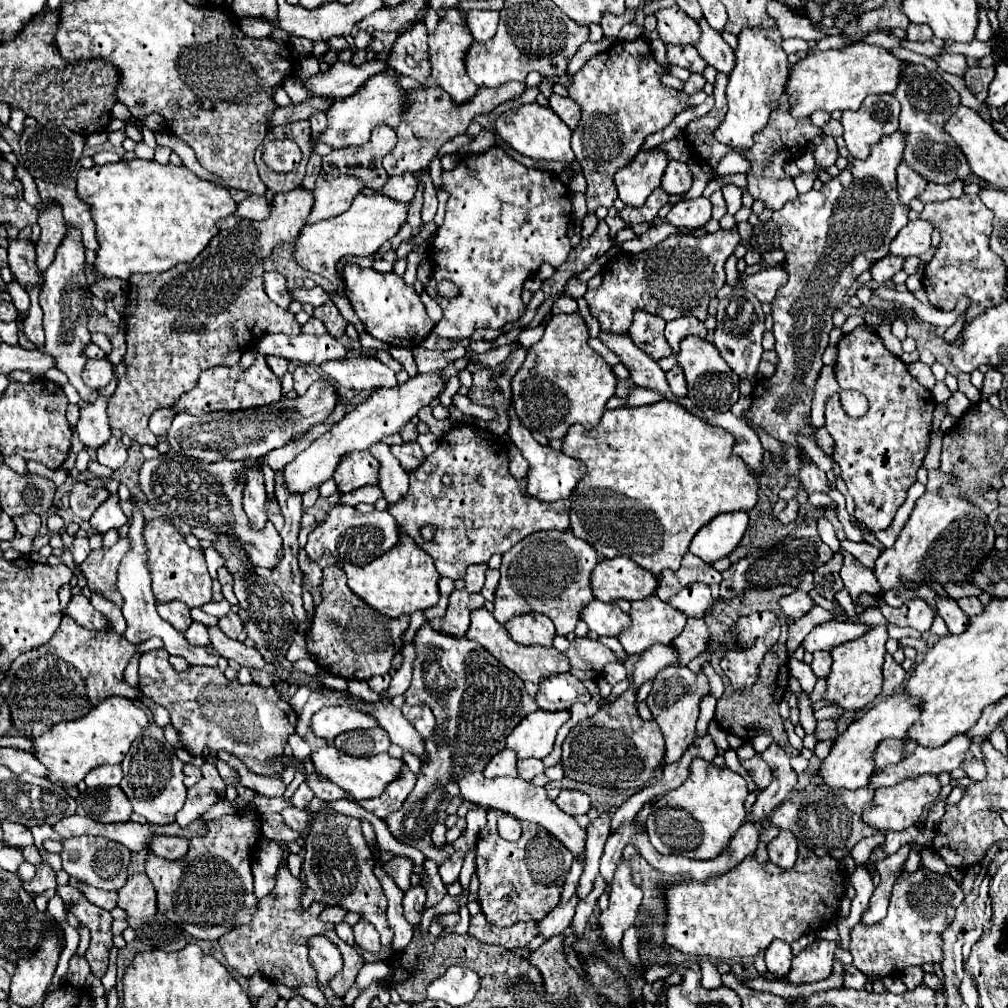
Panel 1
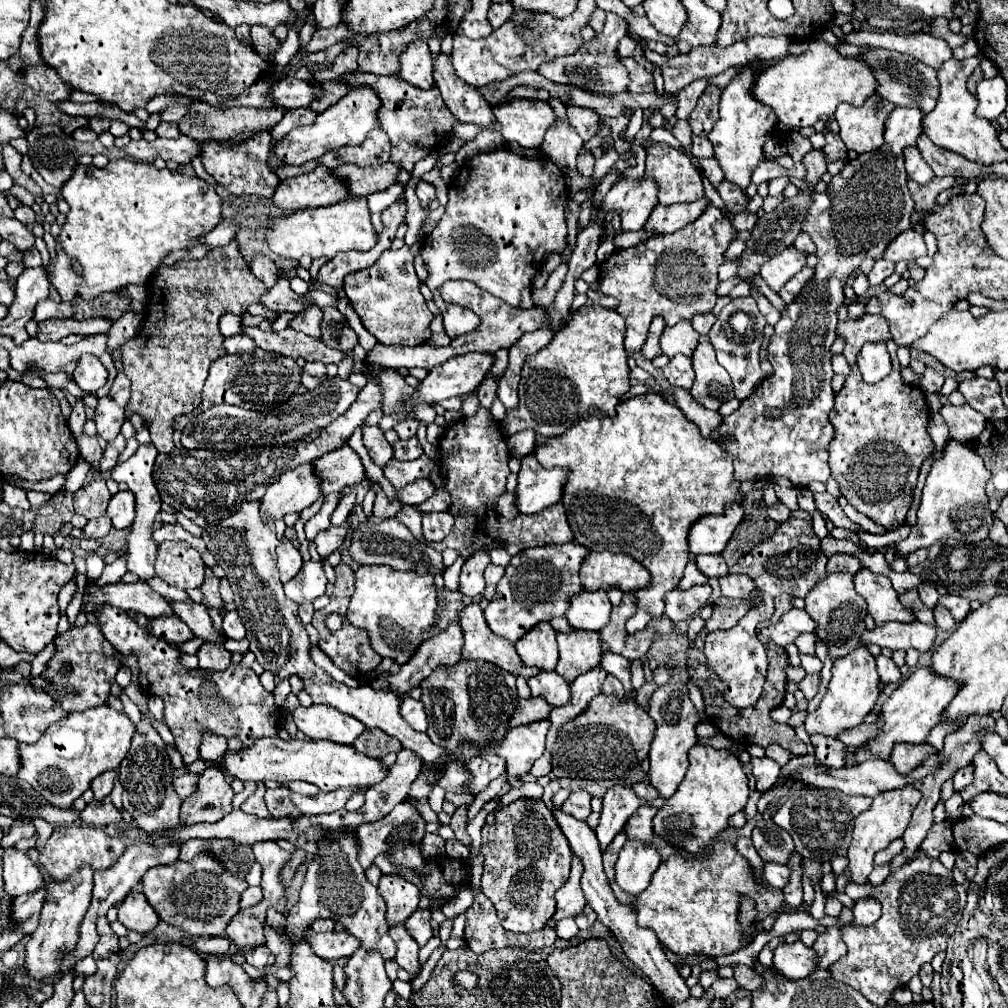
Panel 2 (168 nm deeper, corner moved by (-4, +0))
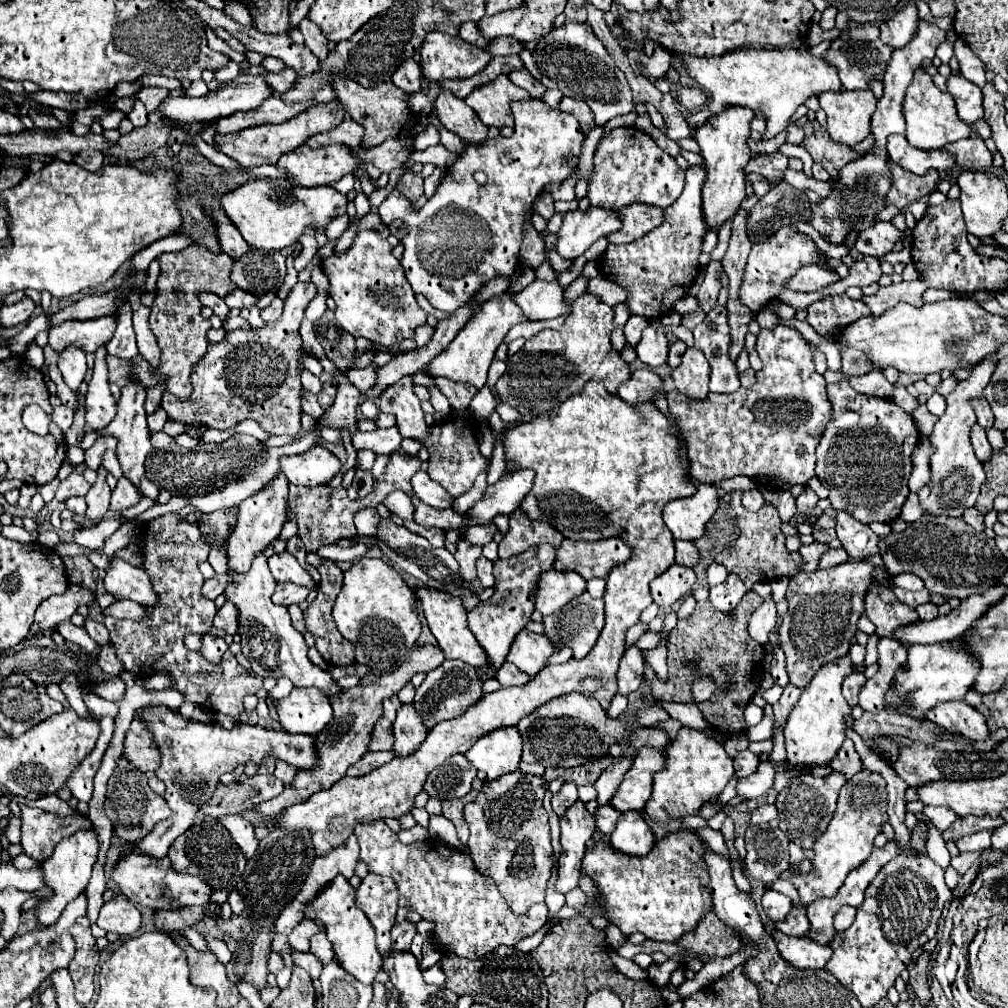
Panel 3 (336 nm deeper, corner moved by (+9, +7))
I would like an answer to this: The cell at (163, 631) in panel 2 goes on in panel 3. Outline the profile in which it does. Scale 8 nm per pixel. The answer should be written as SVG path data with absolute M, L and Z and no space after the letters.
M120 599L114 601L104 615L112 615L116 619L132 619L132 621L140 621L142 617L146 617L146 607L136 603L136 601L128 601L128 599Z

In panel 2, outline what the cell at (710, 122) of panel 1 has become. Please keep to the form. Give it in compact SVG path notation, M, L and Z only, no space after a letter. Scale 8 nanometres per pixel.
M707 86L705 92L701 94L695 110L689 114L689 124L693 134L707 138L709 132L713 130L717 116L719 116L719 100L721 100L721 90L715 86Z

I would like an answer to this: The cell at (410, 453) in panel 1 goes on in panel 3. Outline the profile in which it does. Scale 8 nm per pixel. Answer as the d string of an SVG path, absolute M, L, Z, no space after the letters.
M390 427L390 429L376 429L372 433L362 433L358 431L352 437L352 445L358 449L370 449L376 455L390 455L396 449L400 449L402 443L402 435L398 433L398 427Z

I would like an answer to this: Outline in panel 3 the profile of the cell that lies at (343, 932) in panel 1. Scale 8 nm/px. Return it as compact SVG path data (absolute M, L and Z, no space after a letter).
M324 931L316 933L316 935L310 939L310 951L312 951L324 965L334 959L334 949L330 949L330 941L328 941L328 937L326 937Z

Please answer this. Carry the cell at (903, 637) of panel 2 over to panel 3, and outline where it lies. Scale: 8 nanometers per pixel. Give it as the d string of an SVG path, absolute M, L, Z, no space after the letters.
M994 587L986 593L968 597L958 609L952 609L948 615L936 617L932 621L914 621L906 629L898 629L898 639L908 645L934 645L942 641L952 641L962 635L982 613L994 605L1004 595L1006 587Z

